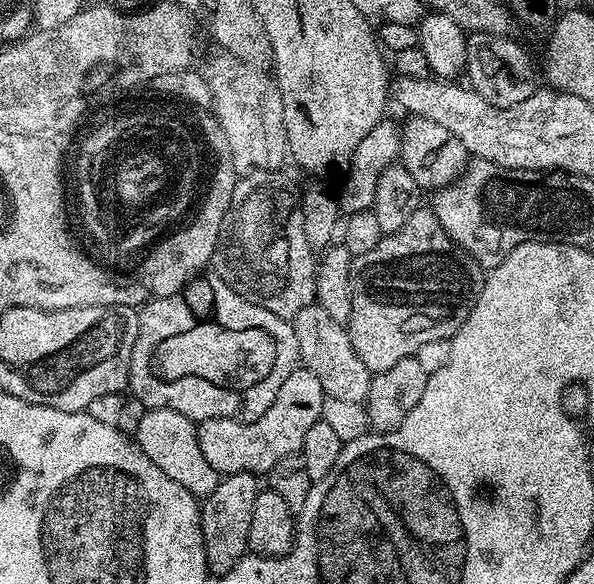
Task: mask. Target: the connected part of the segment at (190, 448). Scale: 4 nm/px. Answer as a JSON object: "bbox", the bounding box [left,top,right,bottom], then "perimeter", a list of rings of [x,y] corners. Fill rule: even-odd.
{"bbox":[134,408,221,498],"perimeter":[[[165,408],[147,409],[142,422],[138,422],[134,440],[144,451],[146,458],[150,458],[150,462],[154,462],[154,466],[162,470],[162,474],[174,478],[174,482],[190,490],[192,496],[206,498],[214,494],[214,490],[220,485],[221,473],[216,472],[214,466],[210,466],[210,462],[206,462],[202,455],[202,446],[198,446],[196,424],[190,418]]]}

